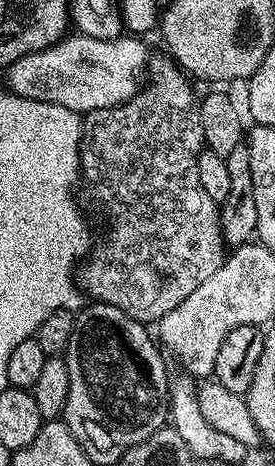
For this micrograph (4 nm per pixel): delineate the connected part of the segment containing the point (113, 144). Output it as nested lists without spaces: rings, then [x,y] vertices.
[[[163,58],[151,64],[150,82],[137,91],[135,97],[120,103],[117,107],[94,109],[83,116],[84,132],[80,142],[80,177],[83,186],[88,186],[89,193],[100,202],[101,209],[108,214],[108,232],[101,239],[99,236],[98,242],[89,251],[87,260],[79,264],[78,286],[89,300],[114,305],[114,309],[122,309],[122,313],[145,325],[155,324],[163,315],[170,313],[170,309],[182,305],[182,301],[186,301],[186,297],[190,297],[190,293],[194,293],[194,289],[198,289],[202,281],[207,281],[213,273],[218,273],[226,258],[226,244],[224,236],[220,234],[219,206],[210,197],[210,193],[202,189],[202,181],[198,181],[198,157],[201,151],[205,150],[198,95],[192,92],[193,84],[189,76],[181,71],[171,58]]]

